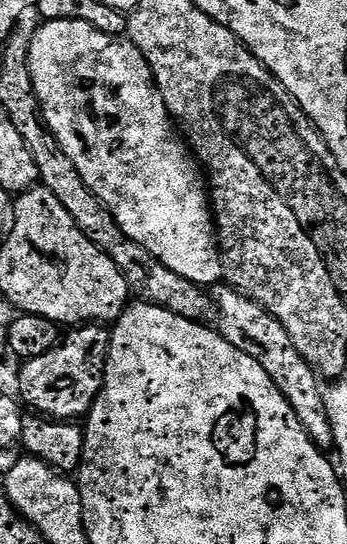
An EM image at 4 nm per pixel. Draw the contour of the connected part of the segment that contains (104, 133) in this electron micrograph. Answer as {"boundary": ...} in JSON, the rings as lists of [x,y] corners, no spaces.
{"boundary":[[[47,20],[40,26],[42,28],[37,33],[32,33],[29,42],[29,69],[31,70],[31,78],[35,82],[35,94],[41,103],[41,111],[45,117],[46,126],[49,127],[53,137],[57,139],[59,146],[67,154],[67,158],[71,158],[71,162],[75,162],[75,170],[79,170],[83,182],[87,182],[89,189],[104,202],[109,213],[119,222],[121,229],[132,240],[142,244],[159,263],[175,270],[175,274],[179,274],[196,284],[202,286],[220,285],[225,274],[225,268],[221,265],[221,250],[215,231],[215,221],[211,215],[211,192],[207,187],[202,165],[193,155],[188,143],[179,135],[175,121],[169,115],[167,106],[161,97],[161,91],[153,80],[153,71],[149,69],[149,63],[146,62],[144,54],[128,38],[108,36],[99,30],[95,30],[87,22]]]}

